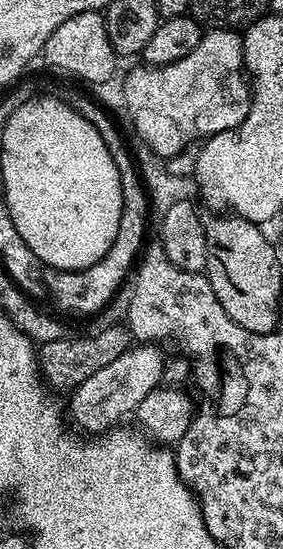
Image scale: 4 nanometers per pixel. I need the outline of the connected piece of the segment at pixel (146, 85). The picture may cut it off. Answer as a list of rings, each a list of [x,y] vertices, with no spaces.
[[[215,28],[206,31],[199,46],[195,46],[195,50],[187,54],[187,58],[179,58],[179,62],[130,70],[129,77],[125,80],[125,104],[129,107],[133,128],[162,158],[177,156],[202,138],[214,136],[217,132],[227,132],[241,125],[243,118],[249,113],[251,103],[251,84],[245,71],[241,42],[242,37],[236,31]]]

